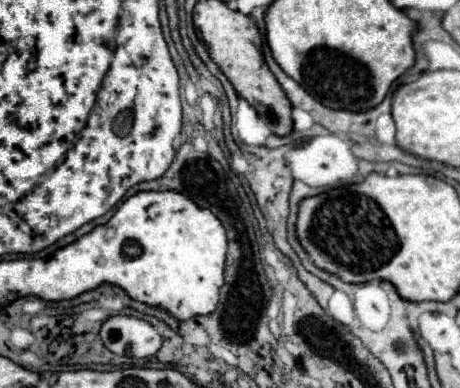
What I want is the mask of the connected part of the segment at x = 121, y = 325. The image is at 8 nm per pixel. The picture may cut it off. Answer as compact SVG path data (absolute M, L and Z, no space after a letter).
M112 316L100 328L104 346L118 356L148 358L162 346L162 336L144 320L132 316Z

